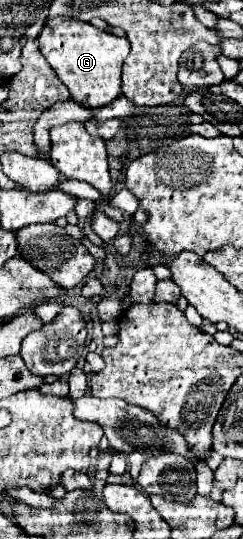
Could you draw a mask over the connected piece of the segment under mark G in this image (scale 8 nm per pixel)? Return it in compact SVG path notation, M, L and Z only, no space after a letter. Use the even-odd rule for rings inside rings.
M55 16L43 26L37 44L61 82L67 84L71 100L87 108L101 108L121 96L121 66L129 54L129 40L99 30L89 22Z

